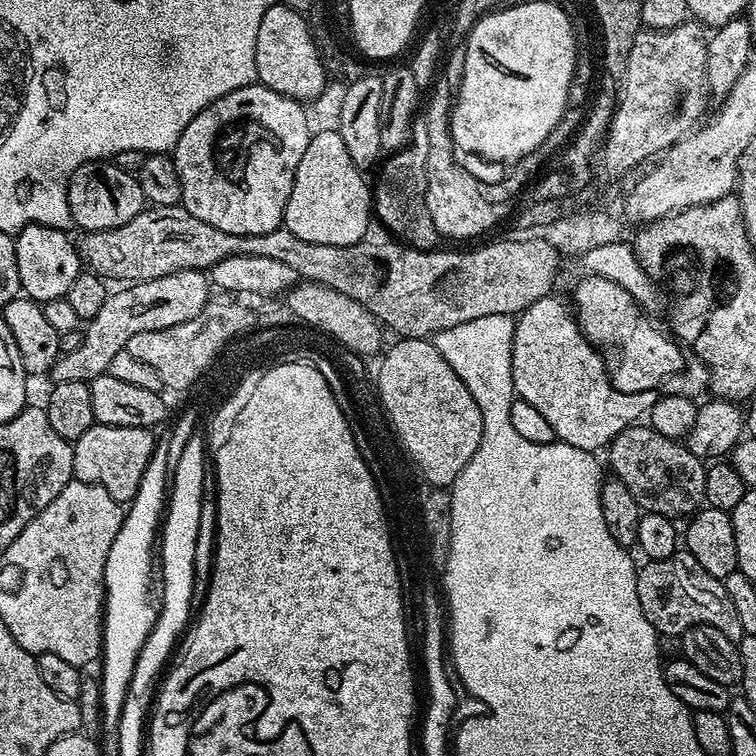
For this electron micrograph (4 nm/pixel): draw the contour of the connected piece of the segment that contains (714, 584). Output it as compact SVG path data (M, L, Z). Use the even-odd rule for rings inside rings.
M677 550L670 558L641 563L636 581L638 602L642 602L642 614L650 618L657 633L676 638L690 626L709 624L722 630L726 638L737 642L743 638L742 622L738 622L738 614L730 603L730 594L726 594L724 581L706 574L706 570L698 566L698 562L687 550Z

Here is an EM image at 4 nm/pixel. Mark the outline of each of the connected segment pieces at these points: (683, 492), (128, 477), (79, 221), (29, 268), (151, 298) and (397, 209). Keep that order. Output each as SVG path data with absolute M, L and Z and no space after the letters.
M647 423L631 424L618 433L606 449L611 475L634 494L644 512L653 512L673 518L688 518L705 503L706 464L690 454L687 443L671 440Z
M93 424L82 438L72 444L72 475L75 479L87 484L101 484L121 506L127 505L138 494L138 486L142 482L142 474L146 474L146 466L158 443L151 428L138 426L106 426Z
M93 162L78 166L68 180L68 205L72 224L84 232L101 232L126 226L146 207L142 186L135 175L120 169L115 162Z
M28 224L15 233L16 257L20 290L28 299L41 305L51 300L67 297L70 285L82 270L82 261L77 245L62 228L51 228L41 224Z
M182 270L153 280L138 280L129 283L121 292L113 291L102 302L102 310L87 321L83 329L84 338L81 345L70 353L61 354L50 373L57 384L62 382L82 382L88 384L94 378L105 375L110 361L118 350L127 348L134 334L146 334L146 330L166 330L182 322L190 322L208 303L210 280L203 271Z
M418 122L416 136L409 140L403 148L391 153L381 165L379 176L374 180L373 211L377 221L386 227L388 232L409 247L416 247L424 251L433 251L440 242L441 234L430 216L426 206L426 160L429 157L430 138L426 136L424 124Z

